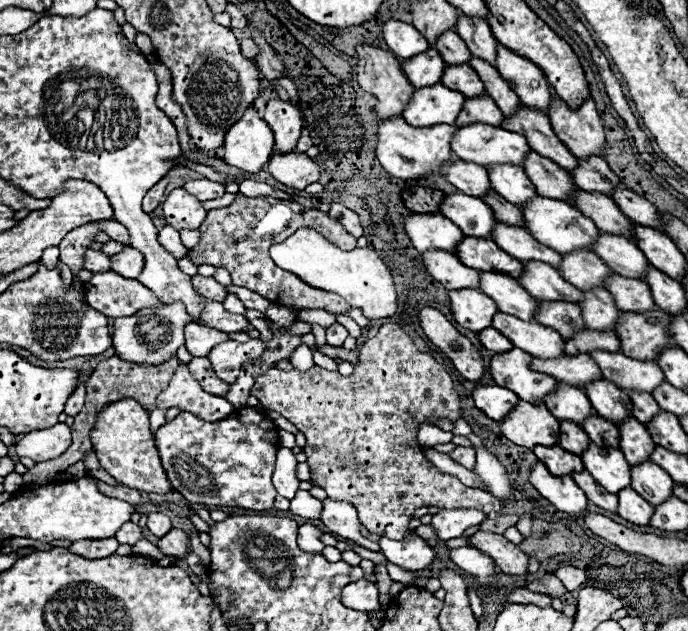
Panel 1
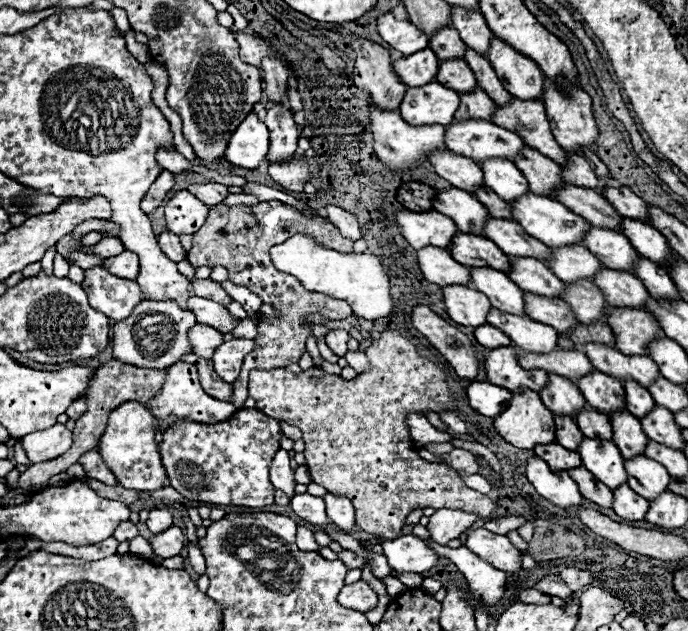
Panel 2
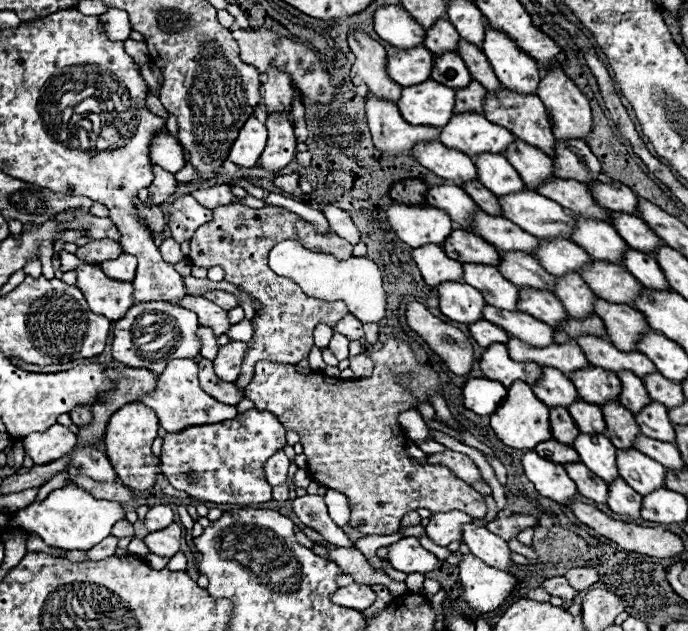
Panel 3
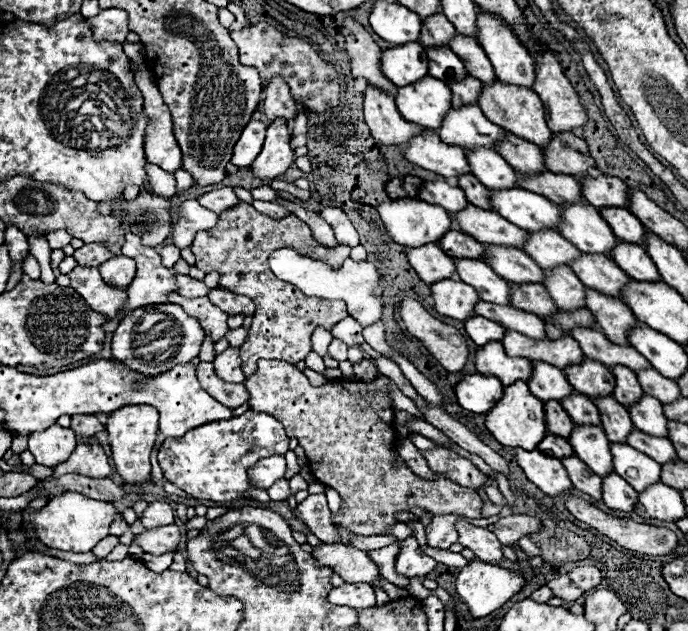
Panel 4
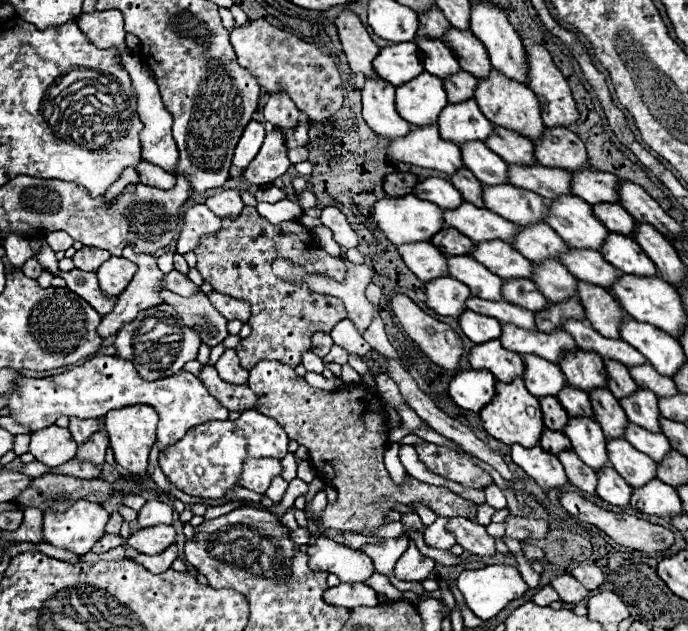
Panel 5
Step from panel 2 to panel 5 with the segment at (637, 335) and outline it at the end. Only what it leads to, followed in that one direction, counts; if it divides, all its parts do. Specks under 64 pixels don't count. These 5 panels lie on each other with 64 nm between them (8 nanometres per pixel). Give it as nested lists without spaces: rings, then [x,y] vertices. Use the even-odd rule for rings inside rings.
[[[578,280],[578,296],[592,328],[606,338],[620,338],[618,328],[628,314],[616,306],[616,300],[608,294],[608,290],[600,286],[588,286],[588,282]]]

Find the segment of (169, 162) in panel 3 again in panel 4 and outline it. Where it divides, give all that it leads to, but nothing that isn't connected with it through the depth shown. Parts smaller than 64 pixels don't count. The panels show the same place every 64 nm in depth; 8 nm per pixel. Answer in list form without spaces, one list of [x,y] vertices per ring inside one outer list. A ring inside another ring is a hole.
[[[130,62],[130,70],[134,72],[134,78],[136,78],[136,86],[140,88],[142,92],[142,98],[144,98],[144,104],[142,104],[142,110],[144,110],[144,116],[148,118],[148,130],[144,134],[144,152],[146,152],[146,160],[150,164],[156,164],[160,166],[162,170],[166,172],[176,172],[180,168],[180,162],[182,162],[182,154],[180,154],[180,148],[178,148],[178,142],[172,134],[172,116],[170,116],[170,110],[168,106],[162,102],[162,94],[158,92],[154,80],[152,80],[152,74],[150,70],[144,66],[144,64],[136,64],[136,62]]]

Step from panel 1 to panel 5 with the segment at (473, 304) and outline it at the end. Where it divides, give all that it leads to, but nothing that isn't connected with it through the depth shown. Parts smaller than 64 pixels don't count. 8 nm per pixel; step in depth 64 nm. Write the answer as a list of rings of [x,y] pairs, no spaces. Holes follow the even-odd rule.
[[[442,276],[432,282],[426,282],[424,286],[426,286],[426,304],[434,312],[452,318],[464,312],[464,302],[470,296],[470,290],[462,282],[456,282],[450,276]]]

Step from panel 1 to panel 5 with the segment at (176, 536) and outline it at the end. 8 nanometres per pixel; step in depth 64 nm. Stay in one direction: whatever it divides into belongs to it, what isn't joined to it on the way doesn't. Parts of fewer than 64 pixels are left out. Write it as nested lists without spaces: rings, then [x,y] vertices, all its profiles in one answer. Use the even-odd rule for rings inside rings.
[[[152,526],[134,532],[128,538],[128,546],[136,548],[140,554],[160,554],[164,548],[174,544],[176,532],[172,526]]]

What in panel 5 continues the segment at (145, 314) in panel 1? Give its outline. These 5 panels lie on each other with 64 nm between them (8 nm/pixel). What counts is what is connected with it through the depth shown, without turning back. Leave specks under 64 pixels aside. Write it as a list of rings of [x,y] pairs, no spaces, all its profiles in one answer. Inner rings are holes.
[[[160,304],[148,310],[142,310],[142,314],[138,314],[138,318],[130,324],[124,324],[120,328],[120,332],[116,334],[116,342],[114,342],[116,350],[118,350],[118,358],[122,360],[130,360],[136,368],[136,372],[144,378],[144,380],[160,380],[160,378],[168,378],[174,376],[178,370],[182,370],[182,366],[190,360],[196,360],[198,348],[200,348],[200,338],[198,334],[192,334],[192,330],[188,330],[182,322],[180,316],[176,314],[176,310],[172,310],[172,306],[168,304]],[[178,334],[178,338],[174,342],[164,344],[162,338]]]

